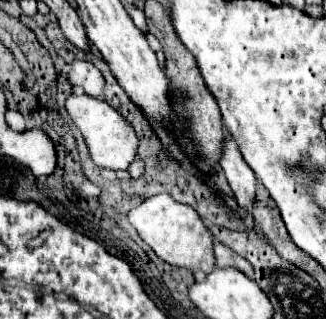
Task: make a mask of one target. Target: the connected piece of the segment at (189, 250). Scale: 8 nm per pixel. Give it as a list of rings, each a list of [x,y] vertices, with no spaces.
[[[156,194],[144,200],[138,208],[130,210],[128,214],[130,224],[138,230],[140,238],[156,252],[158,258],[172,266],[182,266],[192,272],[202,270],[210,274],[214,270],[214,238],[212,232],[204,226],[198,212],[188,206],[176,202],[170,194]]]

